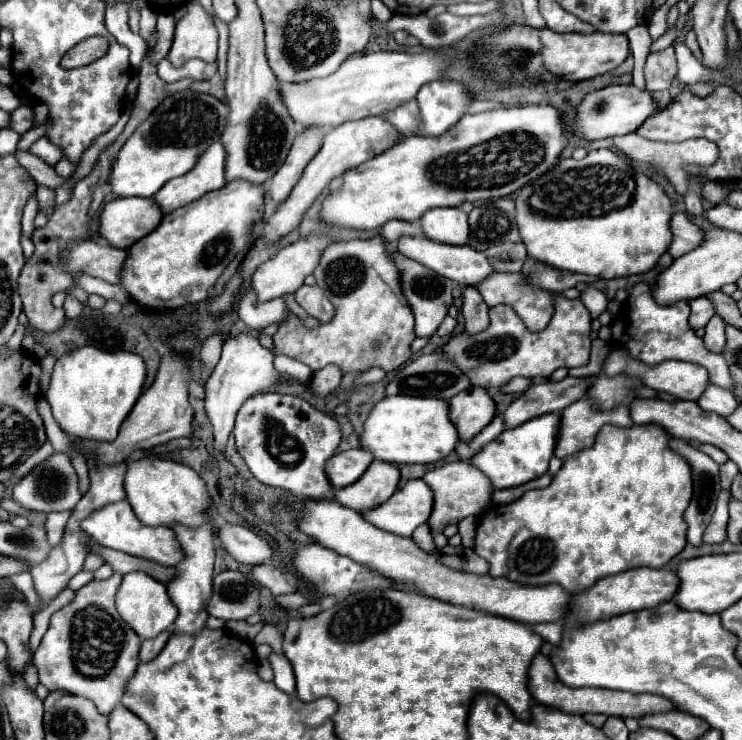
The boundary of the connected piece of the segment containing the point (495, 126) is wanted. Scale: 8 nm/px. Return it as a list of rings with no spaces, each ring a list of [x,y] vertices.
[[[549,105],[509,107],[475,115],[463,115],[457,125],[453,125],[447,133],[439,137],[405,137],[391,149],[343,173],[343,185],[337,191],[331,191],[321,201],[319,219],[325,225],[341,229],[375,231],[391,219],[419,221],[423,213],[427,213],[433,207],[459,207],[463,203],[509,197],[517,189],[541,177],[547,169],[551,169],[551,165],[555,165],[555,161],[559,159],[559,153],[563,151],[565,143],[567,141],[563,135],[559,113]]]

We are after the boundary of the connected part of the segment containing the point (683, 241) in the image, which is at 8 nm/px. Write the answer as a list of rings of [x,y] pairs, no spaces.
[[[673,213],[671,217],[671,231],[673,231],[673,241],[669,245],[669,253],[677,259],[689,251],[693,251],[695,247],[699,247],[699,243],[705,241],[703,231],[689,219],[687,213]]]

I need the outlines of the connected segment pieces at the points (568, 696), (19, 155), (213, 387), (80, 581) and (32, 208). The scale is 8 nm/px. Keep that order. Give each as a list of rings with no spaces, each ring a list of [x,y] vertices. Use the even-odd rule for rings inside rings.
[[[537,655],[531,663],[529,669],[529,691],[533,695],[533,699],[541,705],[549,705],[549,707],[557,707],[561,711],[567,713],[577,713],[577,715],[585,715],[585,713],[603,713],[603,715],[619,715],[619,717],[645,717],[651,713],[663,713],[663,711],[673,711],[677,709],[667,697],[659,697],[659,695],[651,695],[651,693],[625,693],[625,691],[611,691],[611,689],[573,689],[567,687],[559,681],[559,677],[555,675],[553,663],[549,657],[545,655]]]
[[[17,149],[17,151],[15,151],[15,159],[17,159],[17,163],[23,165],[23,169],[37,181],[37,185],[47,185],[47,187],[55,189],[55,187],[59,187],[61,183],[65,183],[65,179],[59,177],[51,165],[47,165],[41,157],[33,155],[31,151],[21,151],[21,149]]]
[[[237,335],[237,337],[229,337],[223,343],[223,353],[221,353],[221,361],[217,363],[213,375],[209,377],[207,385],[205,385],[205,411],[213,423],[213,433],[215,433],[215,449],[223,451],[225,443],[229,439],[229,433],[233,431],[233,423],[235,423],[235,415],[239,411],[239,407],[255,393],[269,389],[273,385],[277,385],[279,381],[279,373],[273,367],[273,353],[265,347],[261,347],[259,339],[251,337],[251,335]]]
[[[81,571],[81,573],[77,573],[71,581],[69,581],[69,585],[67,587],[71,587],[71,589],[81,589],[83,585],[87,585],[89,581],[93,581],[93,573],[91,571]]]
[[[33,193],[33,197],[27,201],[25,211],[23,211],[23,233],[25,233],[27,237],[31,237],[31,233],[35,231],[35,229],[33,229],[35,213],[37,213],[37,205],[35,205],[35,193]]]

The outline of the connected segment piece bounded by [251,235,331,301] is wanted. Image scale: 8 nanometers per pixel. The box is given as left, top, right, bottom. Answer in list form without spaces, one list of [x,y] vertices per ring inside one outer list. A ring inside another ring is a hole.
[[[311,235],[307,239],[299,239],[289,247],[279,249],[279,253],[275,257],[271,257],[267,263],[259,265],[257,271],[253,273],[251,279],[251,291],[257,295],[257,301],[271,301],[275,297],[283,297],[287,293],[295,293],[301,285],[303,279],[313,273],[315,265],[319,263],[319,253],[323,253],[323,249],[329,245],[331,241],[323,235]]]

